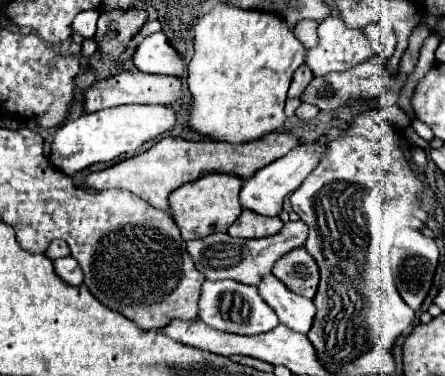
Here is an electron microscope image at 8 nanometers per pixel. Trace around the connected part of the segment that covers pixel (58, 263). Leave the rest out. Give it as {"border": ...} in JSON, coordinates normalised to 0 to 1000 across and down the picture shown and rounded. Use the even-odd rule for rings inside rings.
{"border":[[[146,681],[146,686],[133,686],[119,697],[124,702],[124,723],[137,745],[146,745],[151,755],[160,761],[178,761],[187,755],[187,718],[178,707],[178,697],[169,697],[169,686],[160,681]]]}

